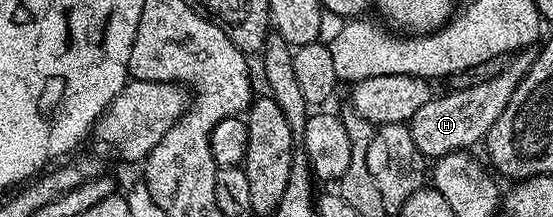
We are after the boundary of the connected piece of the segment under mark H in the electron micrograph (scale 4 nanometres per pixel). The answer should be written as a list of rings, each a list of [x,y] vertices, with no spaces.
[[[521,49],[511,59],[513,62],[509,61],[504,69],[490,80],[482,80],[470,88],[448,90],[443,92],[444,94],[437,93],[422,108],[418,108],[410,121],[413,142],[417,146],[418,154],[423,155],[425,159],[435,160],[444,154],[453,154],[455,150],[467,151],[472,148],[468,146],[474,145],[475,142],[483,143],[498,116],[502,116],[502,108],[510,104],[510,96],[514,96],[518,84],[534,64],[536,56],[535,49]]]

